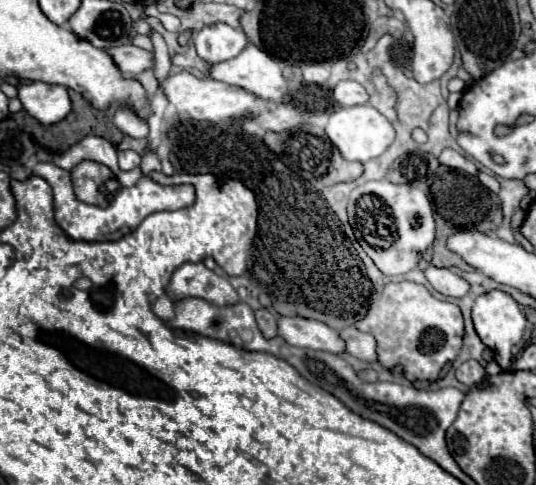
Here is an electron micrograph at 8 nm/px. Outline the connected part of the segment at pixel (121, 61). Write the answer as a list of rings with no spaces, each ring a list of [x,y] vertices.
[[[125,43],[119,47],[107,49],[113,55],[113,61],[123,73],[143,73],[153,67],[153,53],[141,47],[135,47],[133,43]]]

